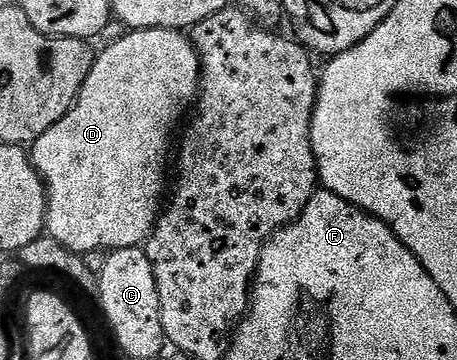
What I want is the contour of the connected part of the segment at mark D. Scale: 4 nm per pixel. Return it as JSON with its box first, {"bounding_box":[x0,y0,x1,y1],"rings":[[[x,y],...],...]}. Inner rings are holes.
{"bounding_box":[31,28,201,256],"rings":[[[155,28],[154,30],[129,30],[125,32],[122,38],[117,38],[102,54],[98,53],[93,60],[93,67],[83,84],[83,88],[77,97],[77,103],[74,104],[43,136],[39,136],[36,142],[31,146],[31,157],[33,167],[36,168],[45,184],[47,191],[47,201],[45,204],[45,225],[47,234],[57,240],[59,244],[66,246],[69,250],[82,256],[89,256],[92,250],[105,250],[112,252],[140,247],[152,235],[153,228],[157,224],[159,215],[163,210],[163,199],[165,194],[165,165],[170,165],[171,154],[169,158],[169,141],[173,138],[173,129],[177,125],[182,125],[181,117],[185,114],[185,109],[194,105],[195,99],[201,89],[201,58],[197,55],[197,49],[193,47],[190,35],[179,30],[164,30]]]}

